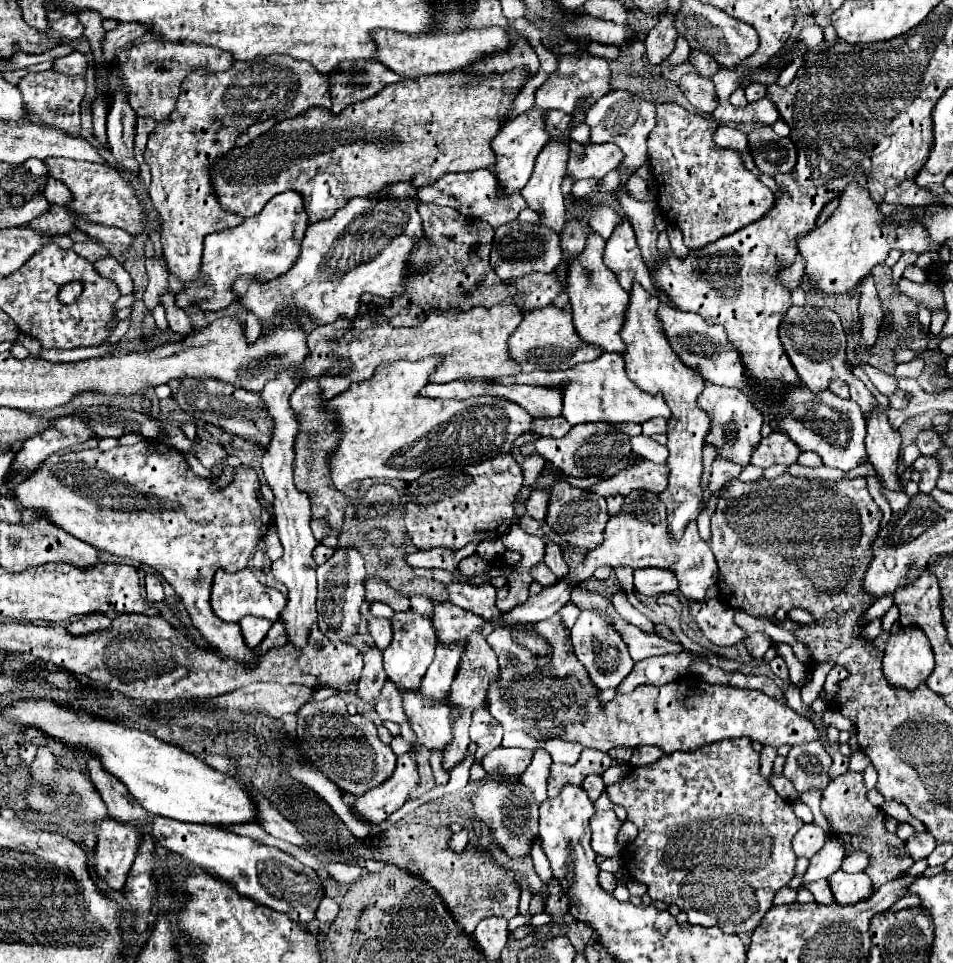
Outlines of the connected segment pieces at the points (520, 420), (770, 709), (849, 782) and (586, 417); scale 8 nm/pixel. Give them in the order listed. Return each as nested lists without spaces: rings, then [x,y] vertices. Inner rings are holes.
[[[440,357],[380,365],[370,381],[352,383],[348,391],[328,401],[326,411],[334,415],[340,429],[340,441],[328,459],[336,489],[366,477],[394,479],[394,473],[398,473],[398,479],[414,481],[426,471],[452,467],[460,459],[470,463],[478,453],[504,453],[532,427],[532,417],[506,399],[476,397],[456,401],[418,397],[418,391],[438,365]]]
[[[556,613],[528,629],[538,633],[552,647],[552,655],[532,655],[522,645],[516,645],[510,631],[494,631],[486,639],[500,663],[500,681],[488,689],[488,711],[506,727],[510,723],[528,723],[528,727],[534,727],[536,721],[542,729],[538,741],[554,739],[544,731],[554,725],[564,725],[564,731],[556,739],[578,741],[584,747],[600,751],[640,745],[656,745],[664,753],[696,751],[726,737],[750,737],[752,741],[772,747],[818,739],[818,731],[810,719],[804,719],[762,691],[710,685],[696,675],[684,675],[662,687],[638,685],[632,693],[616,693],[612,701],[600,705],[600,691],[596,691],[588,671],[576,659],[562,617]],[[510,655],[516,657],[516,661],[510,661]]]
[[[846,771],[844,775],[838,775],[834,781],[830,781],[830,785],[822,791],[822,813],[830,821],[832,835],[844,843],[846,855],[858,849],[870,853],[870,865],[864,869],[864,873],[872,879],[874,889],[892,881],[894,877],[900,877],[902,871],[912,867],[912,859],[904,855],[904,843],[896,835],[890,835],[884,827],[884,811],[866,799],[862,773]]]
[[[604,353],[594,361],[574,365],[568,371],[532,371],[532,373],[520,373],[514,377],[500,377],[496,383],[512,385],[538,385],[538,387],[556,387],[562,391],[564,403],[562,403],[562,415],[570,425],[578,423],[594,423],[594,421],[610,421],[610,423],[644,423],[654,417],[668,419],[668,405],[664,403],[664,397],[660,395],[648,395],[640,391],[634,381],[628,379],[624,371],[624,359],[618,353]]]

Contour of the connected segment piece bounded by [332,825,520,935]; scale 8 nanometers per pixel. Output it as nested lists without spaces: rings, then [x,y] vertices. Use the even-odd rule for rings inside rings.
[[[396,825],[386,833],[378,833],[378,837],[370,837],[368,841],[360,841],[350,845],[352,853],[332,853],[340,863],[362,857],[362,859],[376,859],[384,863],[394,863],[400,869],[410,871],[412,875],[424,877],[444,899],[446,907],[454,915],[456,923],[472,935],[476,925],[486,917],[506,917],[512,919],[518,915],[518,901],[520,889],[514,883],[514,873],[500,869],[488,853],[482,853],[478,847],[468,845],[464,853],[452,853],[448,847],[452,831],[450,825],[442,827],[428,827],[428,825]]]

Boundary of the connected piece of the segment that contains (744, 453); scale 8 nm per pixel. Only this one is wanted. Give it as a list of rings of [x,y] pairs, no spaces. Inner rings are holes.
[[[708,385],[702,395],[698,397],[698,407],[708,413],[710,417],[710,431],[706,435],[706,443],[716,447],[716,457],[728,459],[736,465],[750,465],[750,457],[756,449],[756,443],[760,443],[760,427],[764,423],[762,413],[754,407],[748,395],[744,395],[740,389],[732,387],[718,387]]]

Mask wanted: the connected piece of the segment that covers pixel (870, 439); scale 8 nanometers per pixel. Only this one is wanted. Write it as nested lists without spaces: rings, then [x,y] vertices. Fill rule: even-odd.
[[[872,409],[866,417],[866,451],[868,461],[876,467],[882,477],[882,485],[892,491],[904,491],[896,473],[900,453],[900,433],[892,429],[884,411]]]

